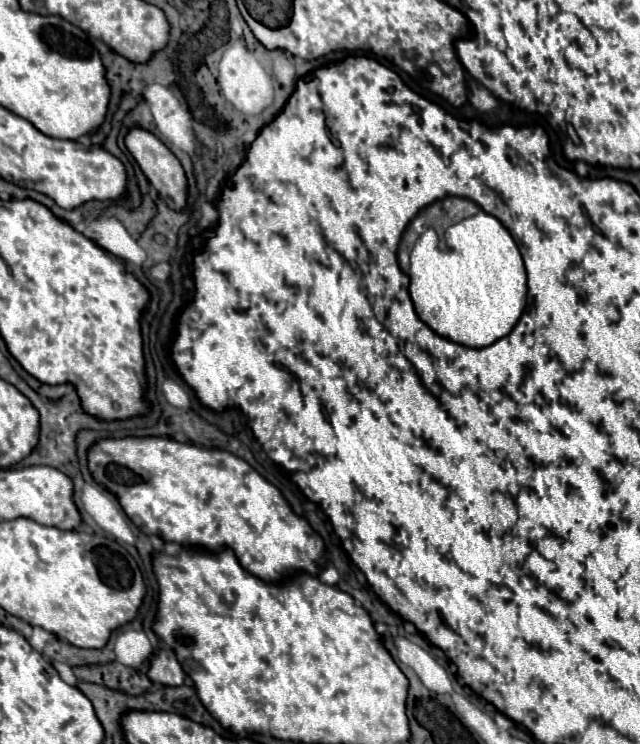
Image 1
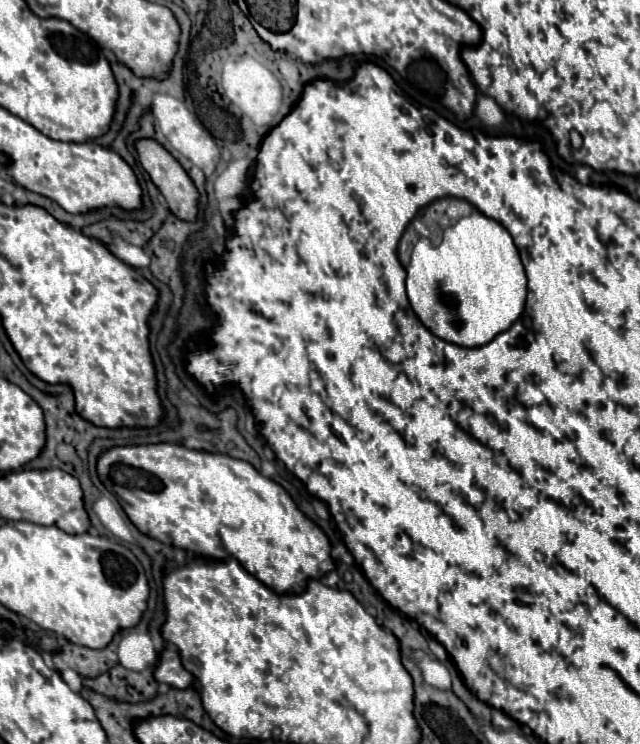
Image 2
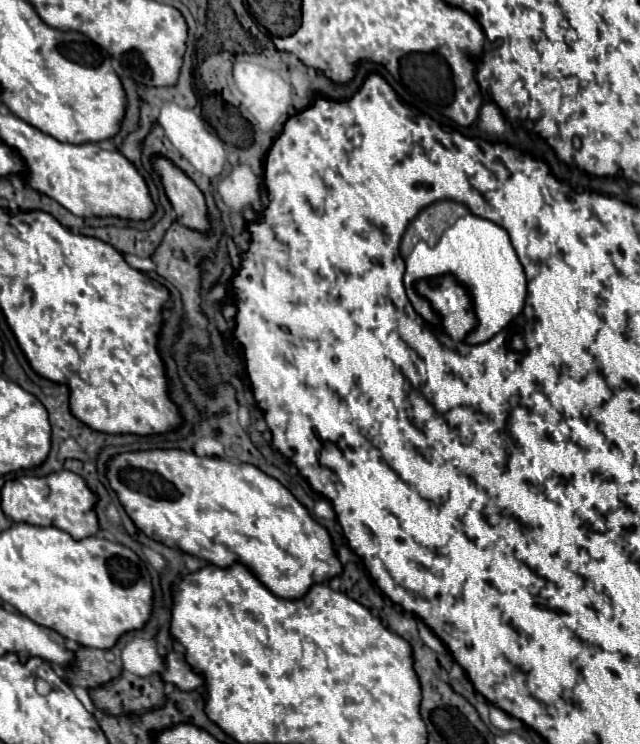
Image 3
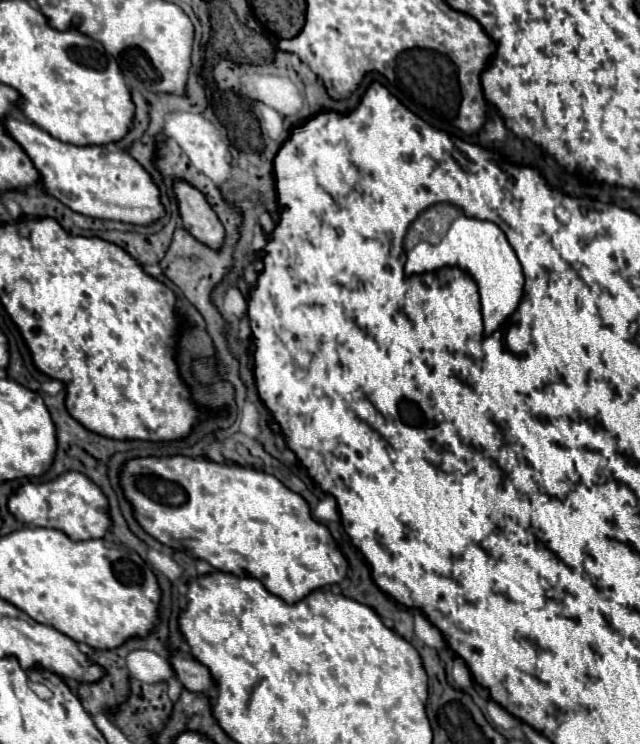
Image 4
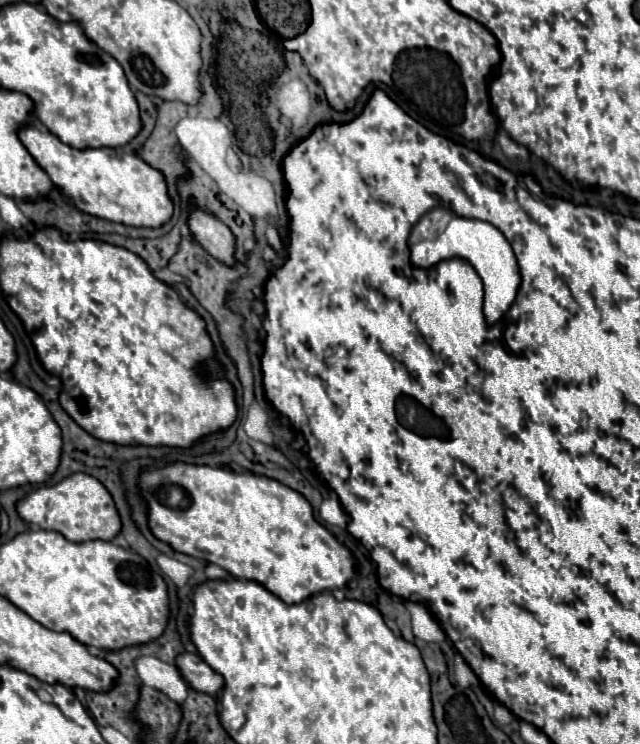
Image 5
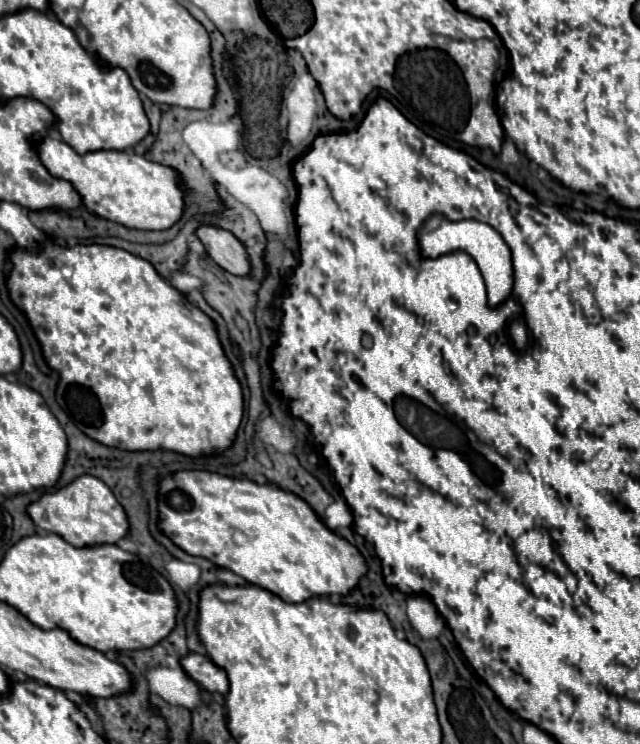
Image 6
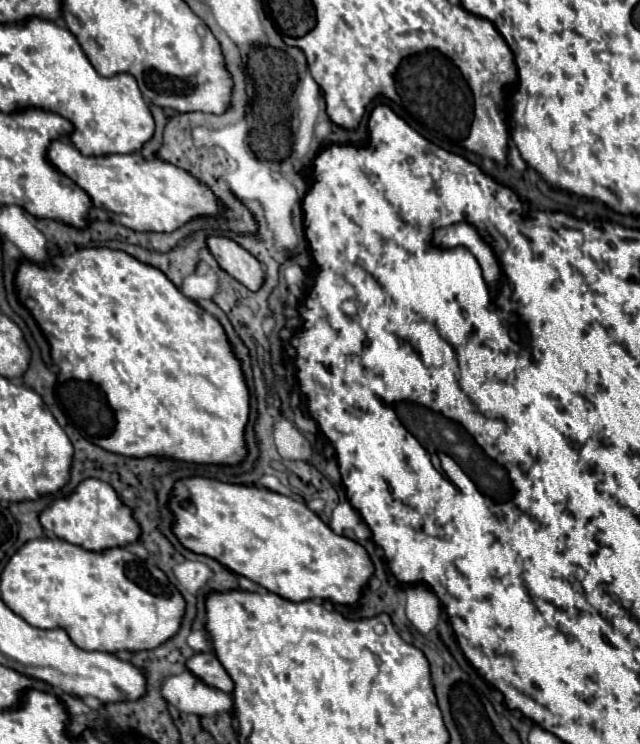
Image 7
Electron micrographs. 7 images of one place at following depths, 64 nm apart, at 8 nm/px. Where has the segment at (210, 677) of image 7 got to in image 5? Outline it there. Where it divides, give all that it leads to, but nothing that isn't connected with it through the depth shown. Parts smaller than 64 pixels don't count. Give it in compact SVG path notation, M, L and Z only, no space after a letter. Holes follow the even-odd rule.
M182 652L176 658L176 668L180 670L182 678L188 682L192 690L206 692L206 694L216 694L222 688L222 676L216 674L198 654Z

